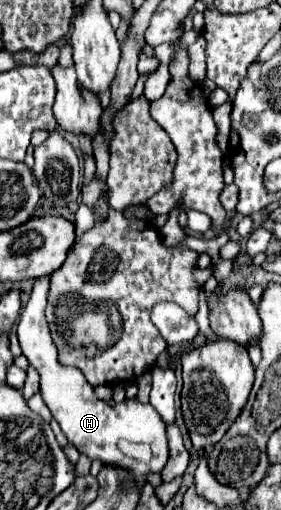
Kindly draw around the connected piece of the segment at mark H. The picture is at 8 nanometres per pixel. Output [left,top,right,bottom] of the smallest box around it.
[18,277,168,489]

